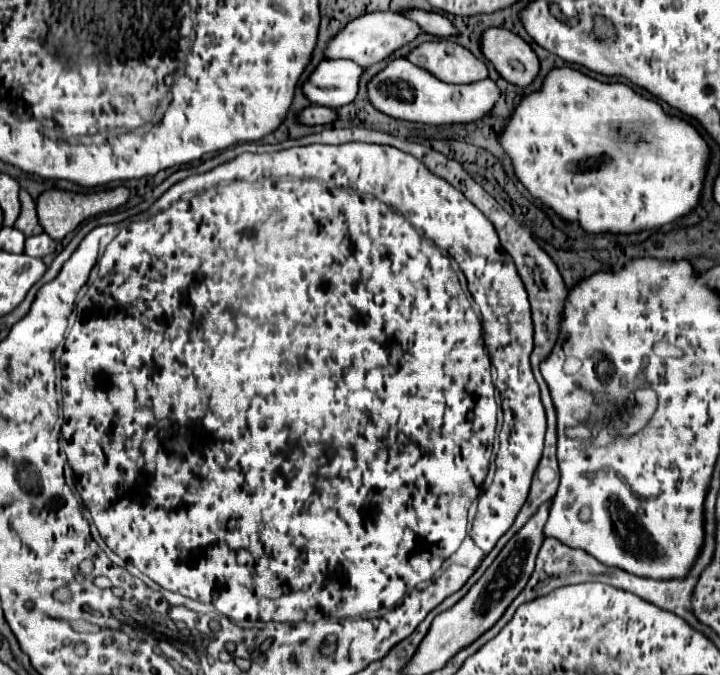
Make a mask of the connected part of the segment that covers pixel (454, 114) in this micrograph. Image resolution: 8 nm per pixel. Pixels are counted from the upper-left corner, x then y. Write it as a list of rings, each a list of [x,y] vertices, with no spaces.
[[[398,58],[372,78],[372,82],[368,84],[368,96],[374,108],[392,118],[440,126],[440,124],[468,124],[484,118],[486,114],[492,112],[494,104],[498,102],[500,88],[490,78],[482,80],[480,84],[466,86],[444,84],[424,68],[416,68],[406,58]]]

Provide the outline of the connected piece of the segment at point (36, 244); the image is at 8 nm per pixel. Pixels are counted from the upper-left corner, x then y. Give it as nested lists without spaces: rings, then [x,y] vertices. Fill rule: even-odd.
[[[48,234],[30,236],[26,238],[26,244],[24,244],[24,254],[34,258],[44,258],[48,254],[54,254],[54,250],[56,250],[56,242]]]

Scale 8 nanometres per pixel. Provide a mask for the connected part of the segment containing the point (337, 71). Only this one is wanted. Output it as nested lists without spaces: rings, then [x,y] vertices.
[[[322,60],[302,90],[312,104],[338,110],[354,102],[362,74],[364,68],[352,60]]]

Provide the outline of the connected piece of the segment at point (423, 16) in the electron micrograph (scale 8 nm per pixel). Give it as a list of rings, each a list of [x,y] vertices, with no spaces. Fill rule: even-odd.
[[[408,10],[404,12],[404,16],[416,20],[420,24],[420,28],[428,34],[434,34],[434,36],[442,36],[442,38],[448,38],[448,36],[458,36],[458,30],[454,28],[454,24],[438,14],[438,12],[426,12],[426,10]]]

